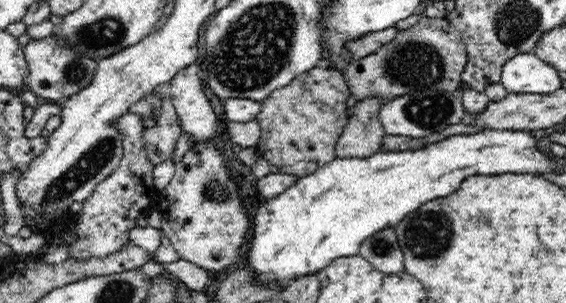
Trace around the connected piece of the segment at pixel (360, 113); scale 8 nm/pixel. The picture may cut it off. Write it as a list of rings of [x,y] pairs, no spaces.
[[[364,98],[349,110],[348,125],[335,144],[336,157],[368,158],[381,151],[385,133],[378,114],[383,102],[382,98]]]

